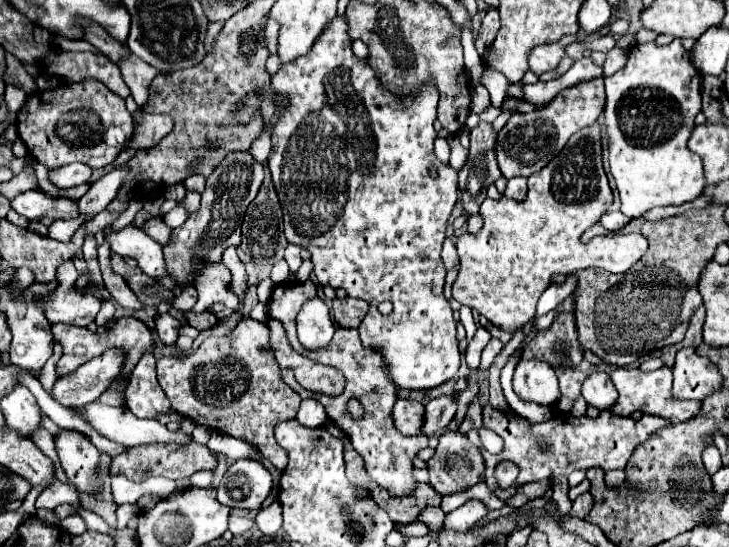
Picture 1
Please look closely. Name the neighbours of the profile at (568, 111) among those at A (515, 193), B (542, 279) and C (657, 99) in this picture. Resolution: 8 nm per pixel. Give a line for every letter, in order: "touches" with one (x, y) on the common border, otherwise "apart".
A: touches (517, 176)
B: touches (561, 149)
C: touches (604, 94)

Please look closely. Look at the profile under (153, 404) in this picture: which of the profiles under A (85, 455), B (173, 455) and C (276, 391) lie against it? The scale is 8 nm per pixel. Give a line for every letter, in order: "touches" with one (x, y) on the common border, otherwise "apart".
A: apart
B: apart
C: touches (158, 379)

